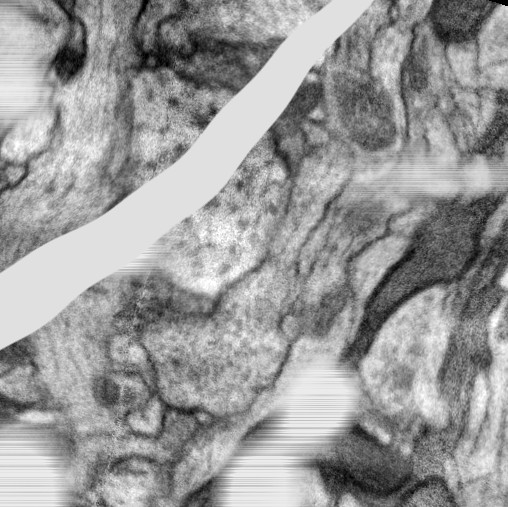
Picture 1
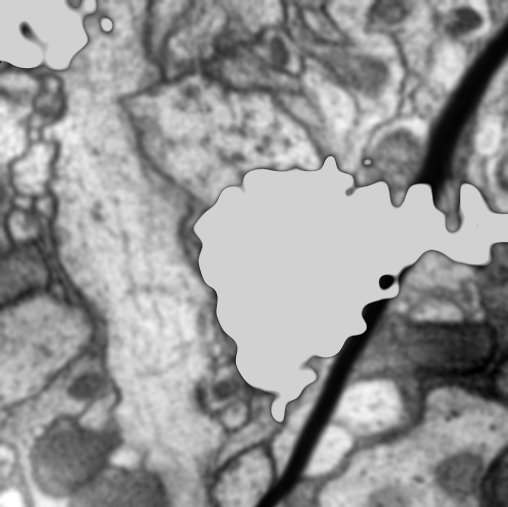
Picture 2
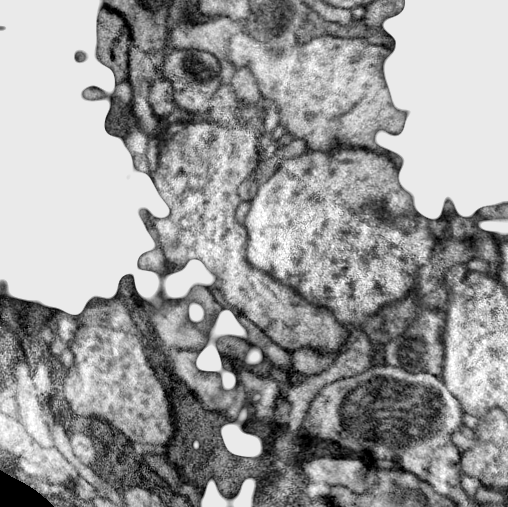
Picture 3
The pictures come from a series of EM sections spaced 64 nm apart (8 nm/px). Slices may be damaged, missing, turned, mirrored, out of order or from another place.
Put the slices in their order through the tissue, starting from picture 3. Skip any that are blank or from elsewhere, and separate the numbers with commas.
3, 1, 2

